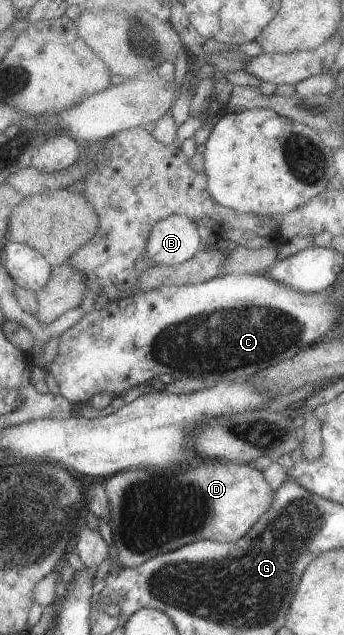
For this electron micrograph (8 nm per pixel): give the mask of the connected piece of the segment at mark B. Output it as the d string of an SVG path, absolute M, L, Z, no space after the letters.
M171 215L156 224L148 242L148 256L157 264L182 265L203 247L198 223L183 215Z

